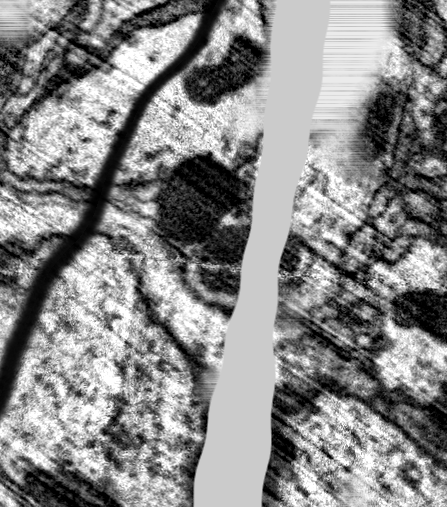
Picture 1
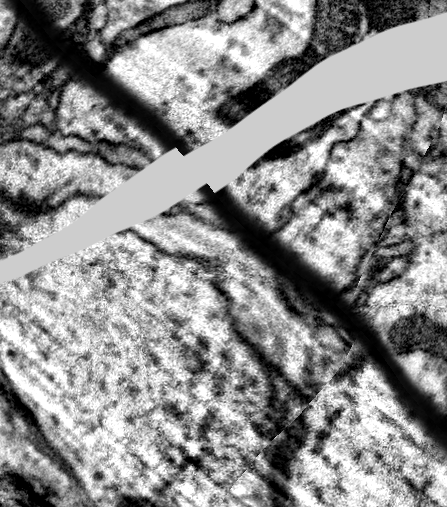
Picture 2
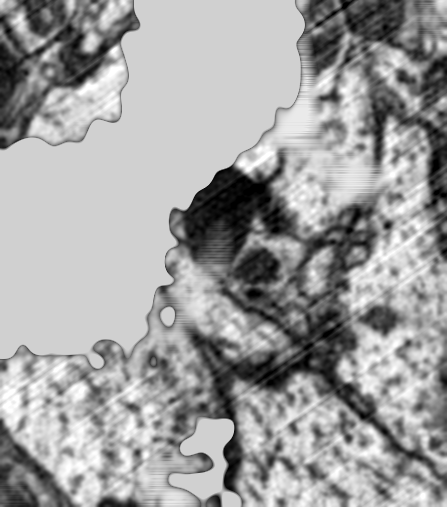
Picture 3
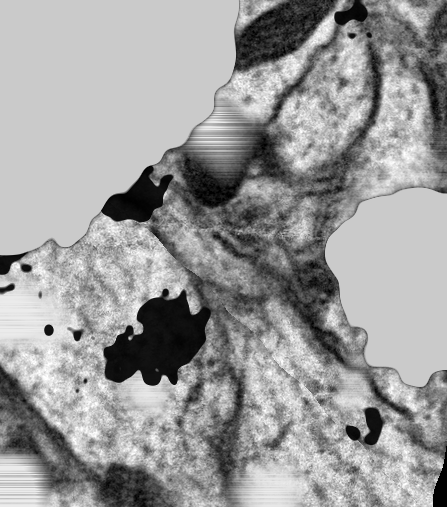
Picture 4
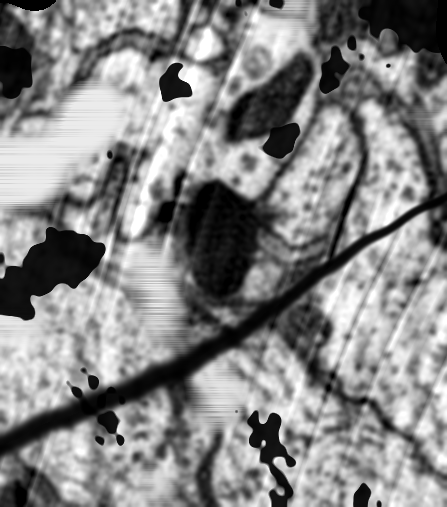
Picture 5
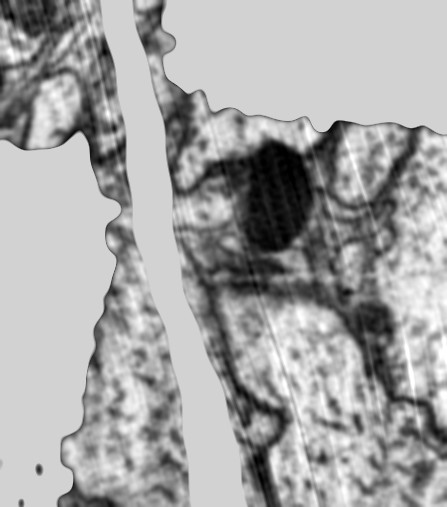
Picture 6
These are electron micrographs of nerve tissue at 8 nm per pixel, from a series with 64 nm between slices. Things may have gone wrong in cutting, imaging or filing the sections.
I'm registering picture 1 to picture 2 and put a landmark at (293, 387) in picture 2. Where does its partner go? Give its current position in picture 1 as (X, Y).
(205, 362)

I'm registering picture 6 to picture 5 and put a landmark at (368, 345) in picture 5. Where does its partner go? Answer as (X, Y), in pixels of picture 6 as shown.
(436, 345)

